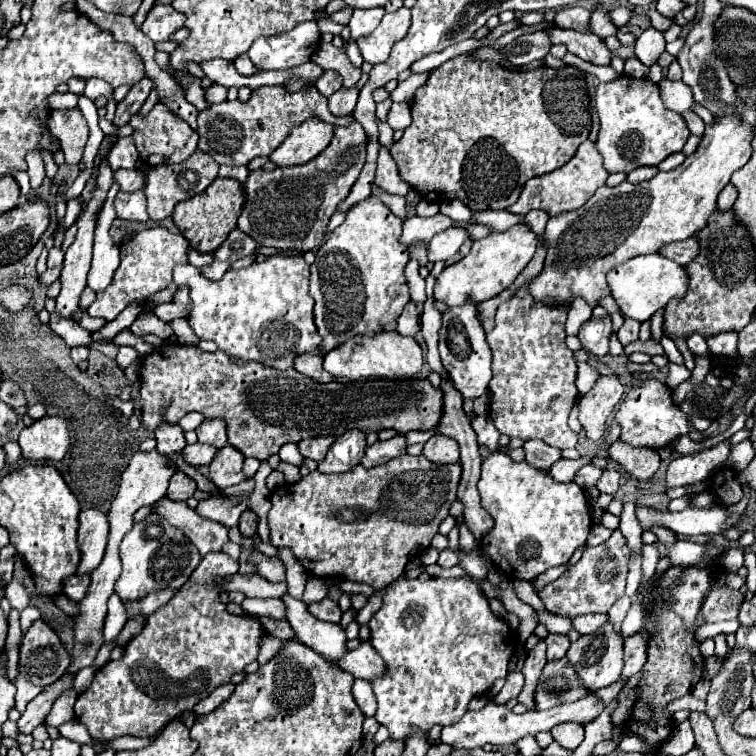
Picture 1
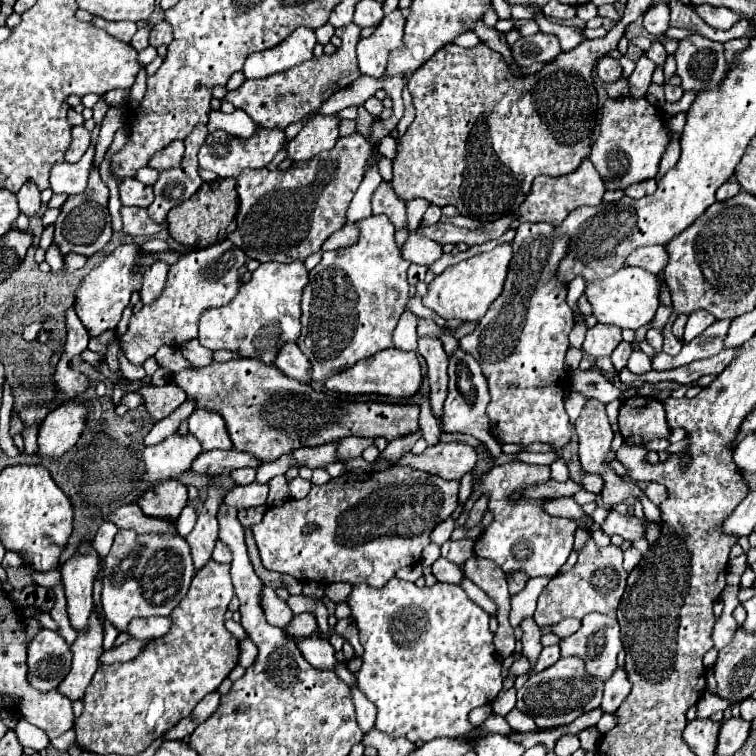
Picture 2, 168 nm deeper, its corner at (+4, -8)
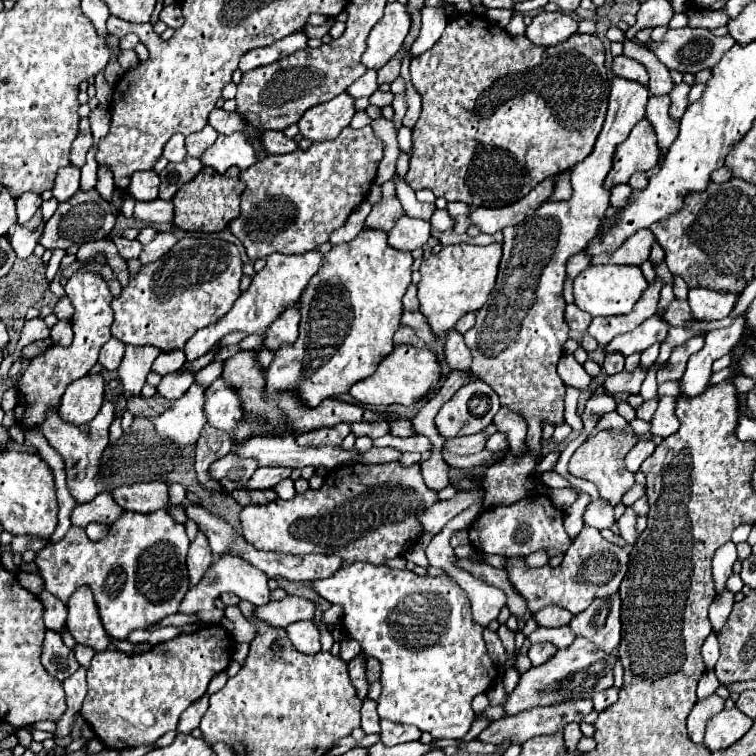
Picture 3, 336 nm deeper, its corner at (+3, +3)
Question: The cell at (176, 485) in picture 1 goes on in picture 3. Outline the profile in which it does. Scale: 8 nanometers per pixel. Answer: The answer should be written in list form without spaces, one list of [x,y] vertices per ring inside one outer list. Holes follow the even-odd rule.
[[[149,481],[149,483],[135,483],[135,485],[119,487],[113,491],[113,497],[127,511],[153,513],[153,511],[165,509],[175,521],[179,521],[179,523],[187,521],[187,515],[183,513],[185,507],[171,505],[167,481]]]

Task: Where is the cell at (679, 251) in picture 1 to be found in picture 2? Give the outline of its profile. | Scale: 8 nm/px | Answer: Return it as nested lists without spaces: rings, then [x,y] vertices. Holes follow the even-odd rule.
[[[642,246],[642,248],[636,248],[626,258],[626,266],[638,266],[654,274],[660,274],[666,264],[668,264],[668,254],[662,246]]]

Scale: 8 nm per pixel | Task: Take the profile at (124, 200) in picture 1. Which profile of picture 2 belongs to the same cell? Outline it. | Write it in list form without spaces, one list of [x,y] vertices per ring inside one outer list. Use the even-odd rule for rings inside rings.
[[[122,208],[122,220],[124,220],[124,234],[130,236],[152,236],[164,228],[164,224],[158,224],[150,220],[148,210],[144,208]]]

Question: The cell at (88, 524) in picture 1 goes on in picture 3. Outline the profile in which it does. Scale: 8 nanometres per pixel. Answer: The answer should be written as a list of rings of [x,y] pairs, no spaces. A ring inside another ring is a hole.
[[[87,585],[79,587],[67,601],[67,629],[77,643],[89,645],[95,651],[103,651],[109,645],[109,637],[103,629],[99,607]]]

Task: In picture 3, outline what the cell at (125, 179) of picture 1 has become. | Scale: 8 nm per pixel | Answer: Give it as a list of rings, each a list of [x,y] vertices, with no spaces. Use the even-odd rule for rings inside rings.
[[[137,171],[131,175],[127,193],[137,201],[151,201],[159,193],[159,175],[155,171]]]

